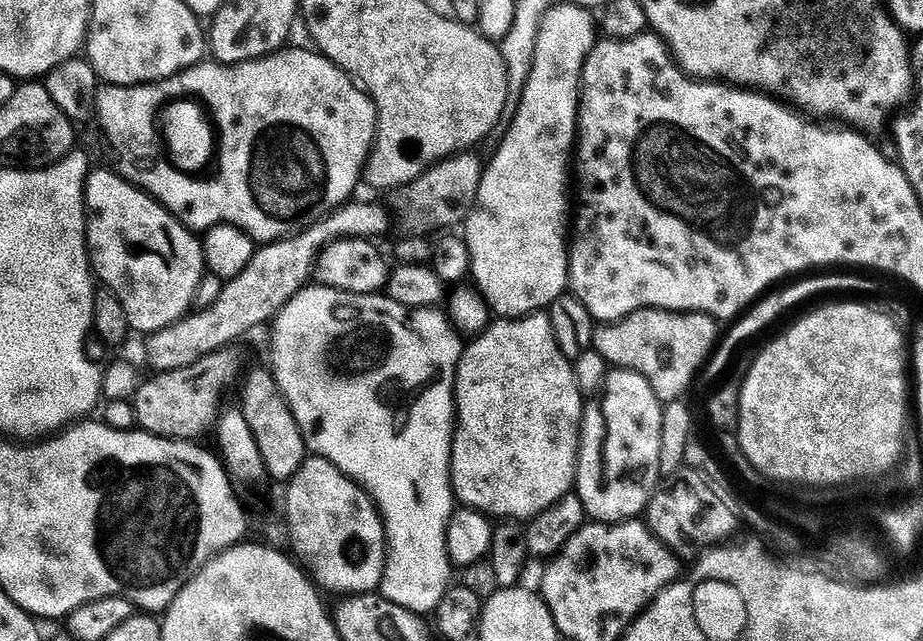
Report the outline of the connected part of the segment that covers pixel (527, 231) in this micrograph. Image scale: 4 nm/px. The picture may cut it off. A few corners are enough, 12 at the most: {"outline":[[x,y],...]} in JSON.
{"outline":[[593,13],[542,18],[462,224],[497,317],[569,291],[570,161]]}

